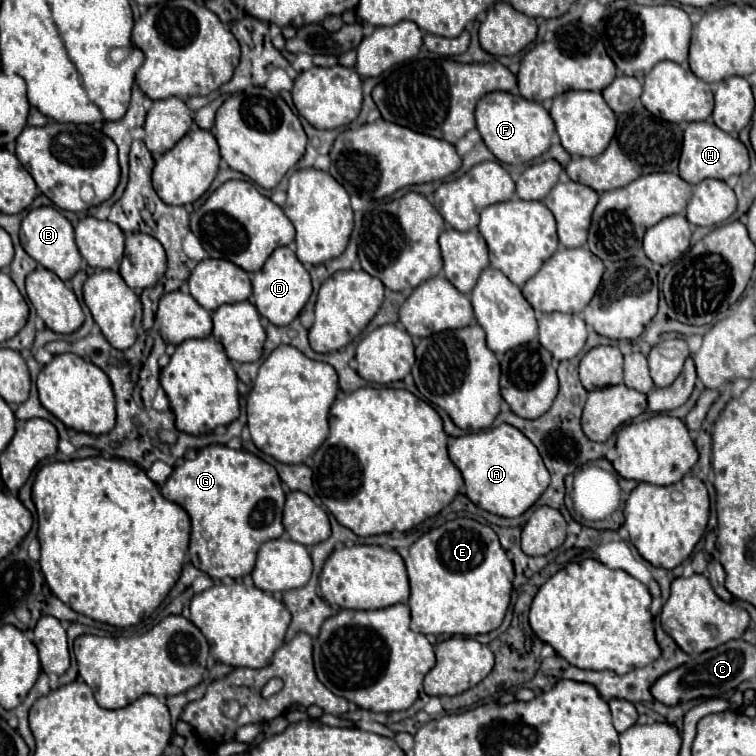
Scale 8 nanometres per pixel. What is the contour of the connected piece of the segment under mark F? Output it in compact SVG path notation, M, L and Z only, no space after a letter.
M490 92L478 102L476 128L488 150L504 164L524 164L542 156L554 134L554 122L542 104L510 92Z

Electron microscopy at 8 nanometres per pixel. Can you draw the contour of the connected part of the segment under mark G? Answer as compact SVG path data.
M222 444L206 446L196 458L176 466L160 490L164 498L180 504L190 514L190 560L214 580L226 576L236 580L250 574L260 544L280 538L284 532L282 482L270 464L246 450L232 450Z

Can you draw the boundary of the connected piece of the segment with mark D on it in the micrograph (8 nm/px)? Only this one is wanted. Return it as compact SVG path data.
M280 246L270 254L266 264L252 274L252 286L254 286L254 306L258 308L260 316L268 318L276 326L290 324L306 306L312 294L310 274L302 266L302 262L296 258L294 250L290 250L288 246Z

